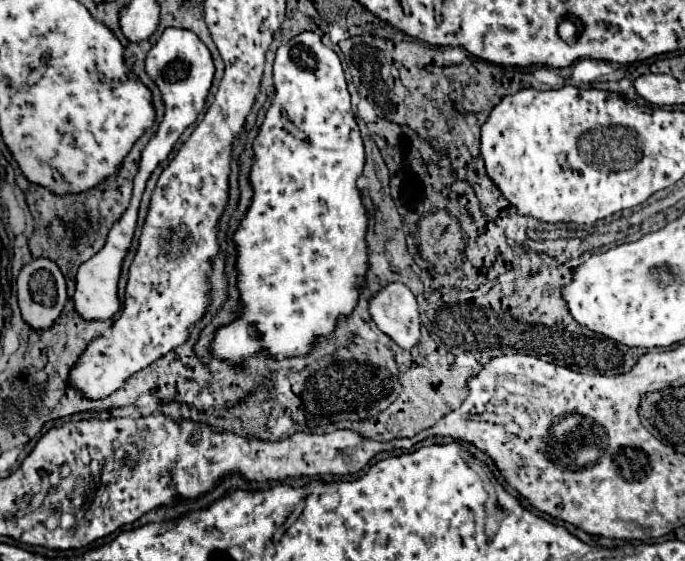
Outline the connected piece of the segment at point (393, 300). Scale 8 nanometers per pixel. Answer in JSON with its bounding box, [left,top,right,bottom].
[369,283,419,349]

